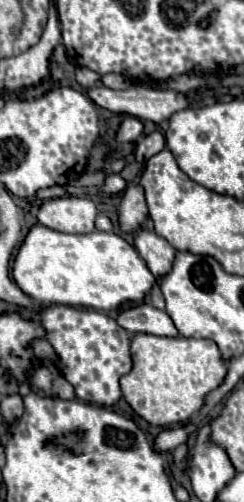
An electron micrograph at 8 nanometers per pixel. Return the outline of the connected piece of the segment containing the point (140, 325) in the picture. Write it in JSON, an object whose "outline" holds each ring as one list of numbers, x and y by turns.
{"outline":[[140,303,136,307,120,311,116,321,128,333,152,333,152,335,166,335,166,337,178,335,168,313,148,303]]}

